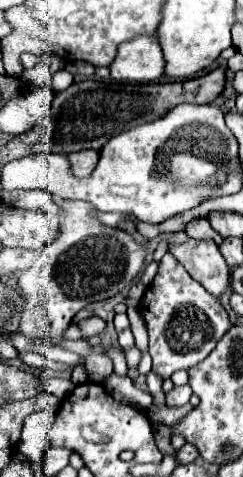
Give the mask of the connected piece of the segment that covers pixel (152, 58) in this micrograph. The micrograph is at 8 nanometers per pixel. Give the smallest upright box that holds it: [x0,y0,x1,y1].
[110,35,164,83]

